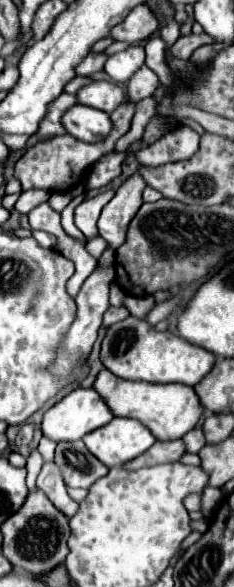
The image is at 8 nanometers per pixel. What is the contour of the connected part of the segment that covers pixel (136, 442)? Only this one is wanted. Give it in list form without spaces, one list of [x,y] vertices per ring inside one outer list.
[[[114,418],[104,428],[84,436],[86,448],[108,468],[122,466],[144,454],[156,438],[138,420]]]

